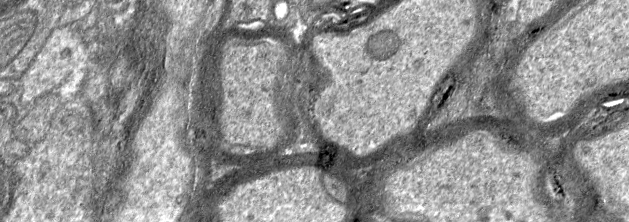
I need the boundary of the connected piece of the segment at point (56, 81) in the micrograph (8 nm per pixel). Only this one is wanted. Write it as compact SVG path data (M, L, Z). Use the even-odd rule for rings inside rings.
M57 26L53 29L35 59L21 76L21 104L33 108L37 98L47 94L63 84L75 70L90 72L90 59L94 56L94 45L87 45L81 32L70 26Z

